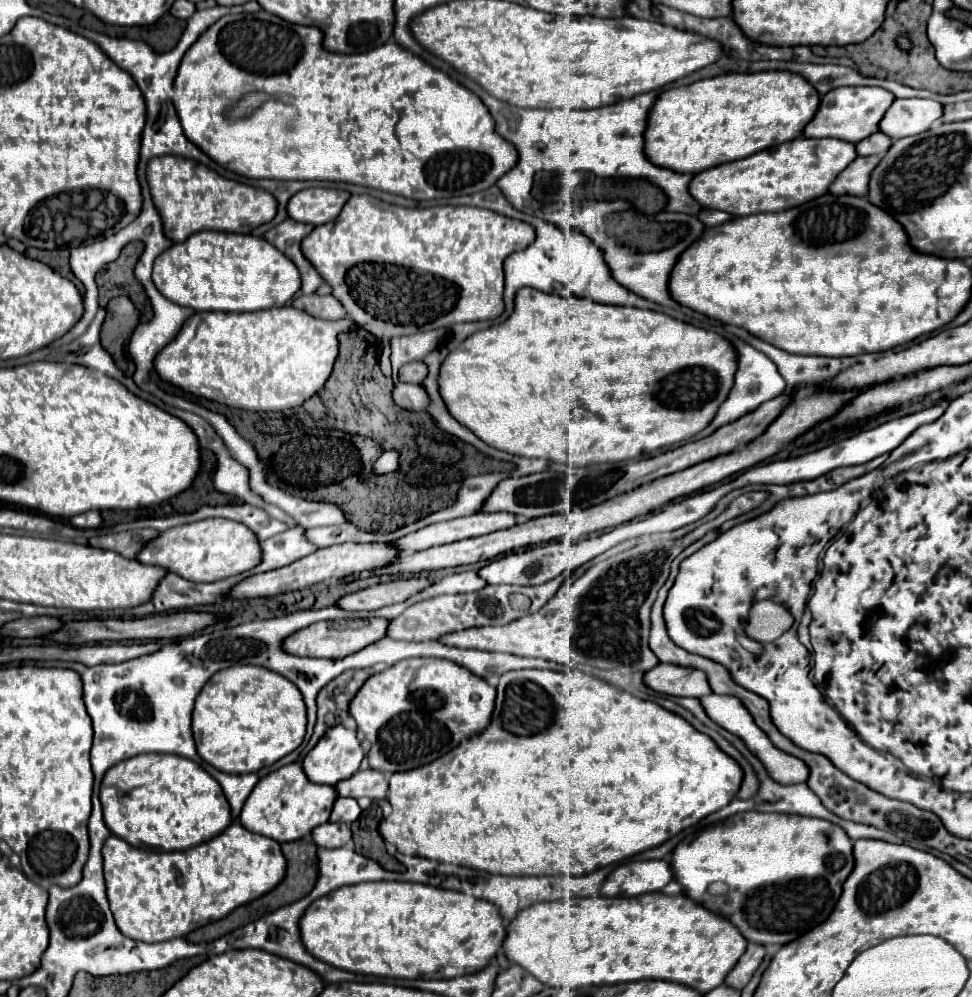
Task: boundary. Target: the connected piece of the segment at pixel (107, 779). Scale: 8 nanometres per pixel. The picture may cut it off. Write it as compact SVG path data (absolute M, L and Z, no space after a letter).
M141 753L113 765L101 781L99 799L109 831L139 849L189 849L213 839L231 821L221 785L195 761L177 755Z

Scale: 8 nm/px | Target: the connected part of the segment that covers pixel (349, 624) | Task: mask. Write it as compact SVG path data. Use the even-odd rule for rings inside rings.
M341 619L341 621L321 621L309 625L283 641L283 649L297 657L347 657L377 639L385 637L385 627L389 625L387 619Z

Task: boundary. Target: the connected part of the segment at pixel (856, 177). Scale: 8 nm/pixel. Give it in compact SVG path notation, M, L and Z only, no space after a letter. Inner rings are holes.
M875 155L853 159L853 163L849 163L849 167L845 167L845 171L841 171L841 175L837 175L833 185L829 187L829 193L865 197L867 189L869 189L869 175L871 175L873 167L877 165L877 159L879 157L875 157Z

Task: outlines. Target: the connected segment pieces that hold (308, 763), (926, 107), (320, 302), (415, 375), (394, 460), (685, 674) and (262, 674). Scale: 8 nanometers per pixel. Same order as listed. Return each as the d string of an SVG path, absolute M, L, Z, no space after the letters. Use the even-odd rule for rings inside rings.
M335 725L305 755L303 771L311 783L337 785L359 769L363 757L365 753L355 737L355 731Z
M895 99L879 123L881 133L891 139L919 135L943 115L943 105L931 99Z
M305 295L305 297L295 297L293 307L299 311L305 311L317 319L343 319L345 309L337 305L337 299L333 295L319 297L319 295Z
M415 361L415 363L407 363L399 369L399 381L403 383L421 383L425 379L425 373L427 373L427 367L425 363L421 361Z
M385 451L385 453L381 453L381 457L375 461L373 473L375 473L375 475L387 475L387 473L397 471L397 465L399 465L399 453L397 453L397 451Z
M659 663L657 667L649 669L643 675L643 683L657 693L675 695L675 697L697 697L699 699L711 693L707 675L703 671L681 667L681 665Z
M255 665L217 671L199 691L191 731L199 757L225 773L257 773L297 749L305 737L305 703L297 687L279 673Z

